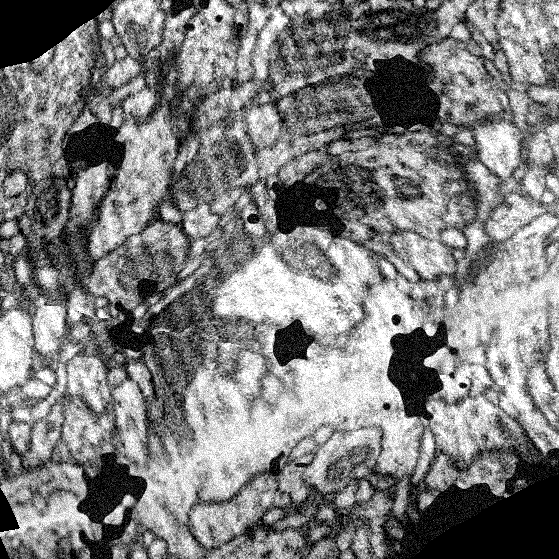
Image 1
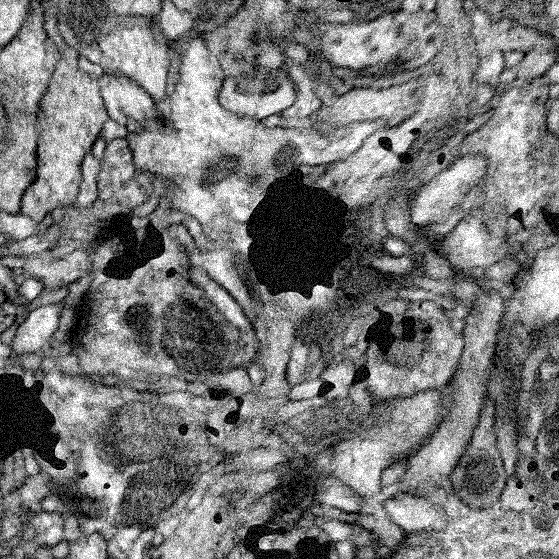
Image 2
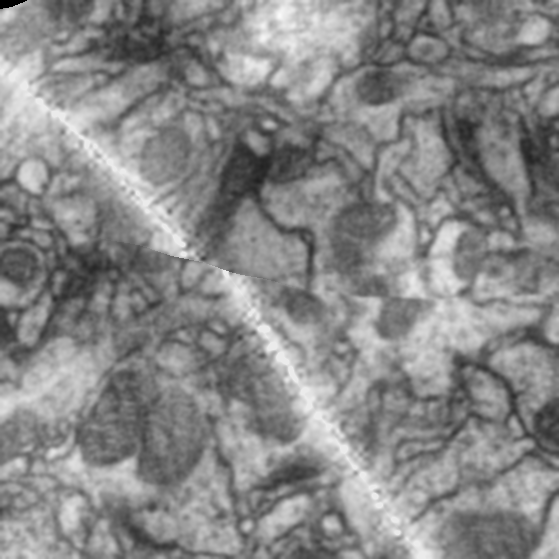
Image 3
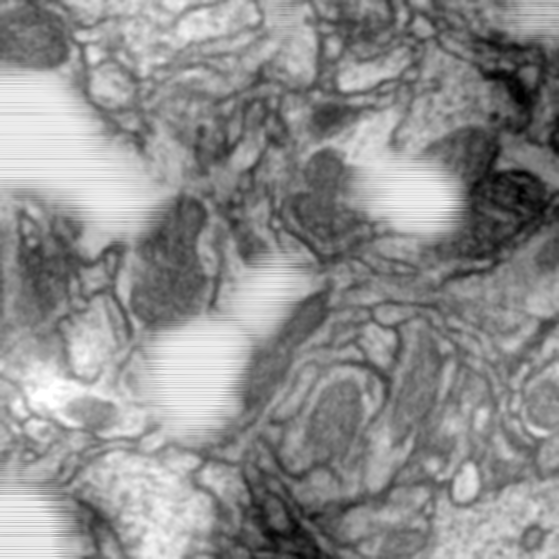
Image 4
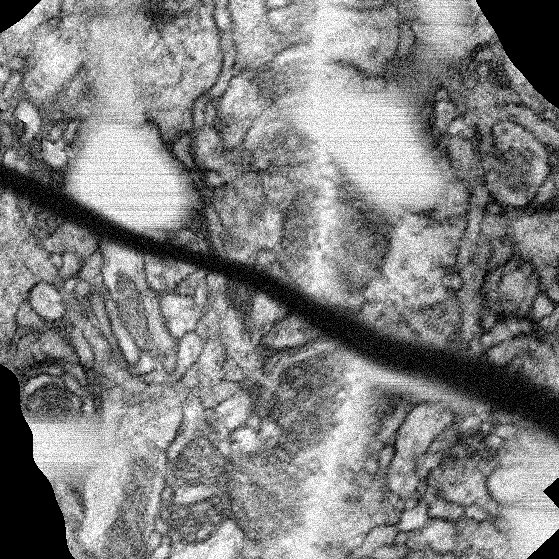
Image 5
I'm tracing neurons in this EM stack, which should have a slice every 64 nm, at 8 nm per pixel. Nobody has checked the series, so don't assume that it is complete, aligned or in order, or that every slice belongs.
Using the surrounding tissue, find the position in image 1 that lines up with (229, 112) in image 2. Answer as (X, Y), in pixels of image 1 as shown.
(368, 422)

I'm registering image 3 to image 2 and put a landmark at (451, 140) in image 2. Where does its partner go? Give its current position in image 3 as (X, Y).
(361, 75)

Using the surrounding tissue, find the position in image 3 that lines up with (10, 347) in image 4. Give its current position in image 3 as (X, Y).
(496, 121)

